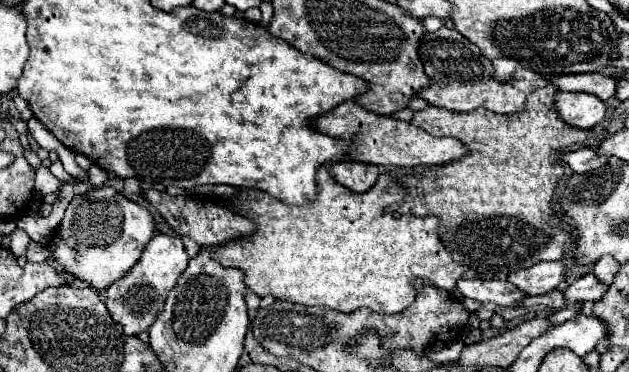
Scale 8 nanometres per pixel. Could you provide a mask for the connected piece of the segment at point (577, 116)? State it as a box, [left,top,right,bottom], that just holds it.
[555,93,605,129]

